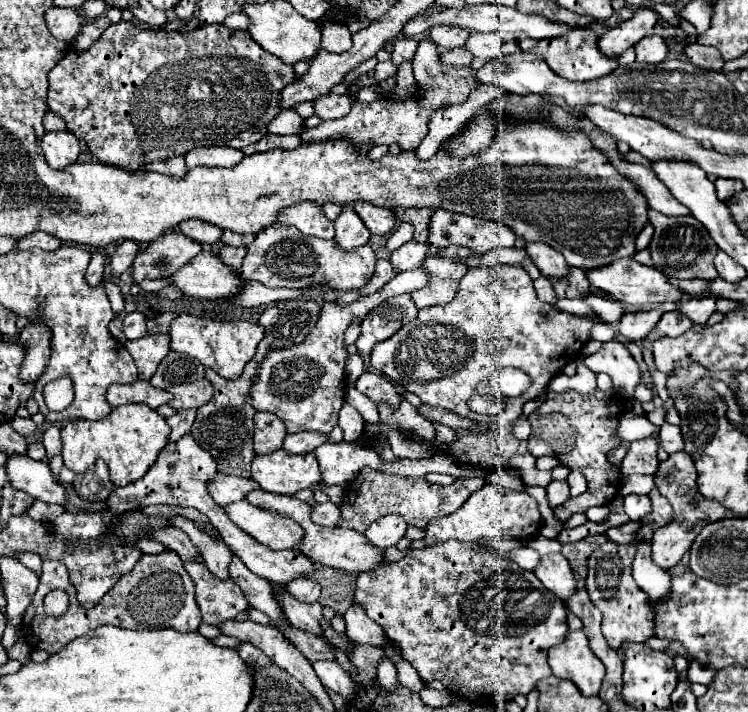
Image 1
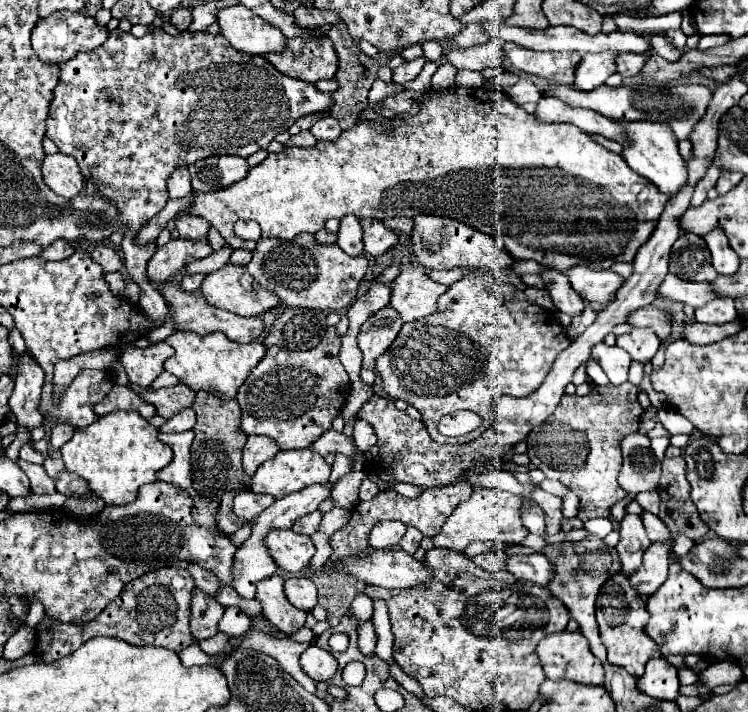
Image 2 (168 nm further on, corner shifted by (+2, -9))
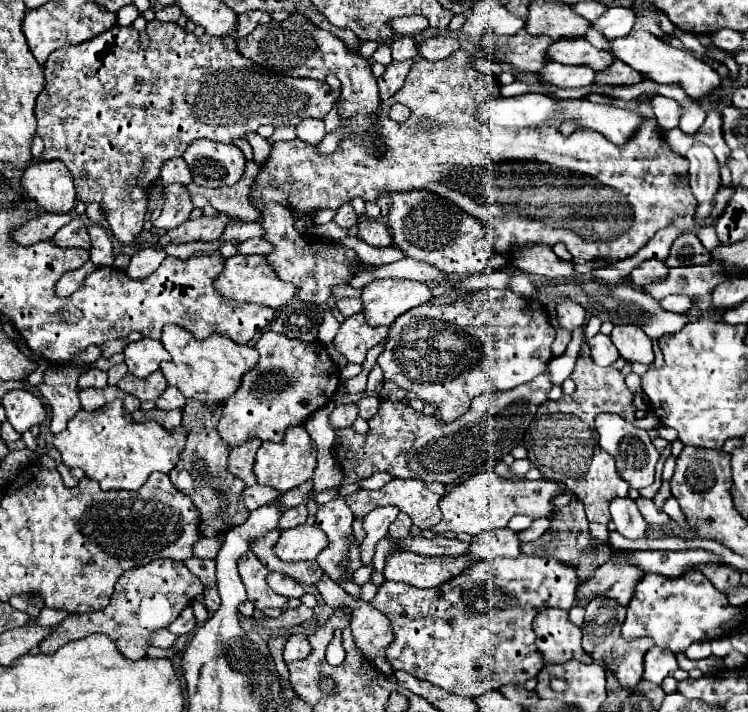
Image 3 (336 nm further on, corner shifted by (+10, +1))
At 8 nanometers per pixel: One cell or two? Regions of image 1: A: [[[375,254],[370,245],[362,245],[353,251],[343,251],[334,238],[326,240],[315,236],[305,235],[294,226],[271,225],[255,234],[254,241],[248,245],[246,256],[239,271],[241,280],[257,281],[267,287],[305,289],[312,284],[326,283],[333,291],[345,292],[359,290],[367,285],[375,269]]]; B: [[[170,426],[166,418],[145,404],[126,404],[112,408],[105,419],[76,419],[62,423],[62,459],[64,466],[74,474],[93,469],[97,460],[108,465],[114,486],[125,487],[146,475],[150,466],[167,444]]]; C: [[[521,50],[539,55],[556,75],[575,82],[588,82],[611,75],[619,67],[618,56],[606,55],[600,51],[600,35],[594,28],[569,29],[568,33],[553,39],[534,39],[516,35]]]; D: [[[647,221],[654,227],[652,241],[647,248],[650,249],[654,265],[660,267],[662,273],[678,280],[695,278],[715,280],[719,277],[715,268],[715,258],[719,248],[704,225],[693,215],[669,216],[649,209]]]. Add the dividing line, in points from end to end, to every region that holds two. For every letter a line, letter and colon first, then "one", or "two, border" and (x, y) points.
A: one
B: one
C: one
D: one

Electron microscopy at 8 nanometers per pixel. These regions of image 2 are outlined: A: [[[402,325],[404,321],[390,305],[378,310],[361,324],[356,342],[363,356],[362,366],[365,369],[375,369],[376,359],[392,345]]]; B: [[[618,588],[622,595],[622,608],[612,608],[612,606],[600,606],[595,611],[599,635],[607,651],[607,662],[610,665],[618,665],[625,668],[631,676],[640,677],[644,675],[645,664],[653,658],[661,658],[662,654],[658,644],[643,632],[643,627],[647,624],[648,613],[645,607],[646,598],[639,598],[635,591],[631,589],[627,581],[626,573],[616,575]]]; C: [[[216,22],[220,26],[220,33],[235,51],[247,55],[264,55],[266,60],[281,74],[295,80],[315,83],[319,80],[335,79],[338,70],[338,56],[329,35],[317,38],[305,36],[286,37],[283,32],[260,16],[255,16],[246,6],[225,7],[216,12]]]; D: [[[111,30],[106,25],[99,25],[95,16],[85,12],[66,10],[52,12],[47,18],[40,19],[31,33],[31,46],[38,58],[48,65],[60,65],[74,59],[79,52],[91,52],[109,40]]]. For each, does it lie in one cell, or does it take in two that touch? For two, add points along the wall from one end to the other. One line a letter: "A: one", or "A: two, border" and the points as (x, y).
A: one
B: one
C: two, border (287, 37), (283, 48), (278, 51), (268, 51), (264, 55)
D: one

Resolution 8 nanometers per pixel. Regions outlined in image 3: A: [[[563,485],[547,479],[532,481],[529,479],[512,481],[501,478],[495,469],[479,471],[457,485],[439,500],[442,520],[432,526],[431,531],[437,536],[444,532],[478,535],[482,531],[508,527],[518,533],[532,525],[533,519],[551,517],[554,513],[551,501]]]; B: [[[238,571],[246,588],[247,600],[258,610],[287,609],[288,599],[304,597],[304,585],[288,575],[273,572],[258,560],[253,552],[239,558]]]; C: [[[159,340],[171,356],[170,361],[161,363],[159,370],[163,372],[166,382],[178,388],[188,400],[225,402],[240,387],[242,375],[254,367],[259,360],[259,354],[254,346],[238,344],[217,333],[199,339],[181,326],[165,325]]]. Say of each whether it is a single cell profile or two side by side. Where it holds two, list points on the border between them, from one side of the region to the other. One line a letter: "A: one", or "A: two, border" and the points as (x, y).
A: two, border (532, 519), (527, 514), (518, 513), (507, 523), (507, 526)
B: two, border (270, 570), (267, 574), (267, 583), (278, 594), (283, 595), (287, 599)
C: one

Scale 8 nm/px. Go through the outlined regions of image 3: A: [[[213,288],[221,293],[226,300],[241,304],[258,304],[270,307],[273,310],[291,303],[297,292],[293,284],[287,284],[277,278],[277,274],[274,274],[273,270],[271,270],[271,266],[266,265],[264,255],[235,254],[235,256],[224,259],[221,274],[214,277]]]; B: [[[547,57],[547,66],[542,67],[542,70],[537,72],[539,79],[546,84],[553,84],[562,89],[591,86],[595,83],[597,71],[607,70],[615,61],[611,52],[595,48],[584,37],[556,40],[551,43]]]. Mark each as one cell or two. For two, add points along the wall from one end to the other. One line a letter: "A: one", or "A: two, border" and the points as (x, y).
A: one
B: two, border (548, 60), (559, 61), (563, 64), (589, 65), (596, 71)

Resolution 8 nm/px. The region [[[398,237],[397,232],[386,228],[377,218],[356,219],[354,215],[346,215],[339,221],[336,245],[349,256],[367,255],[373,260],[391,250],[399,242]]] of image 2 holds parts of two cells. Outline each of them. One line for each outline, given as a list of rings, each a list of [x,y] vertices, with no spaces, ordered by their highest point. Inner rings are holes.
[[[346,215],[339,221],[336,245],[349,256],[365,255],[363,248],[363,228],[354,215]]]
[[[377,218],[359,219],[363,228],[363,248],[365,255],[370,259],[375,259],[391,250],[398,242],[397,232],[389,230]]]

